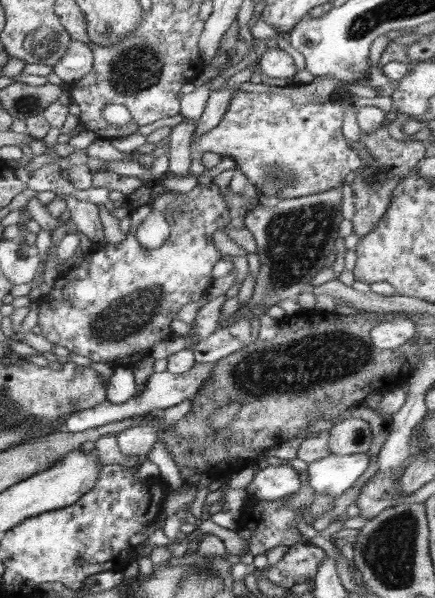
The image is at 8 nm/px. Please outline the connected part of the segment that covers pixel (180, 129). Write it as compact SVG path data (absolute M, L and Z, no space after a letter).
M182 121L171 129L168 176L188 176L191 166L191 138L197 121Z

